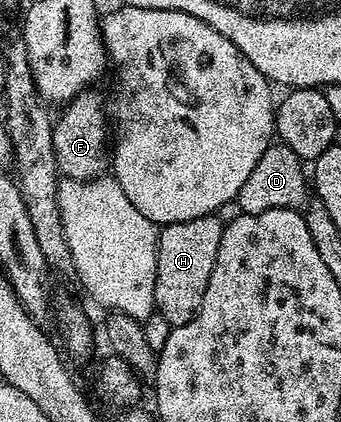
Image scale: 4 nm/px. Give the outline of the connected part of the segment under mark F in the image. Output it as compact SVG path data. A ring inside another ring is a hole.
M95 90L74 96L62 105L60 116L53 120L53 154L60 173L71 180L94 180L109 168L109 116L105 111L105 100Z

